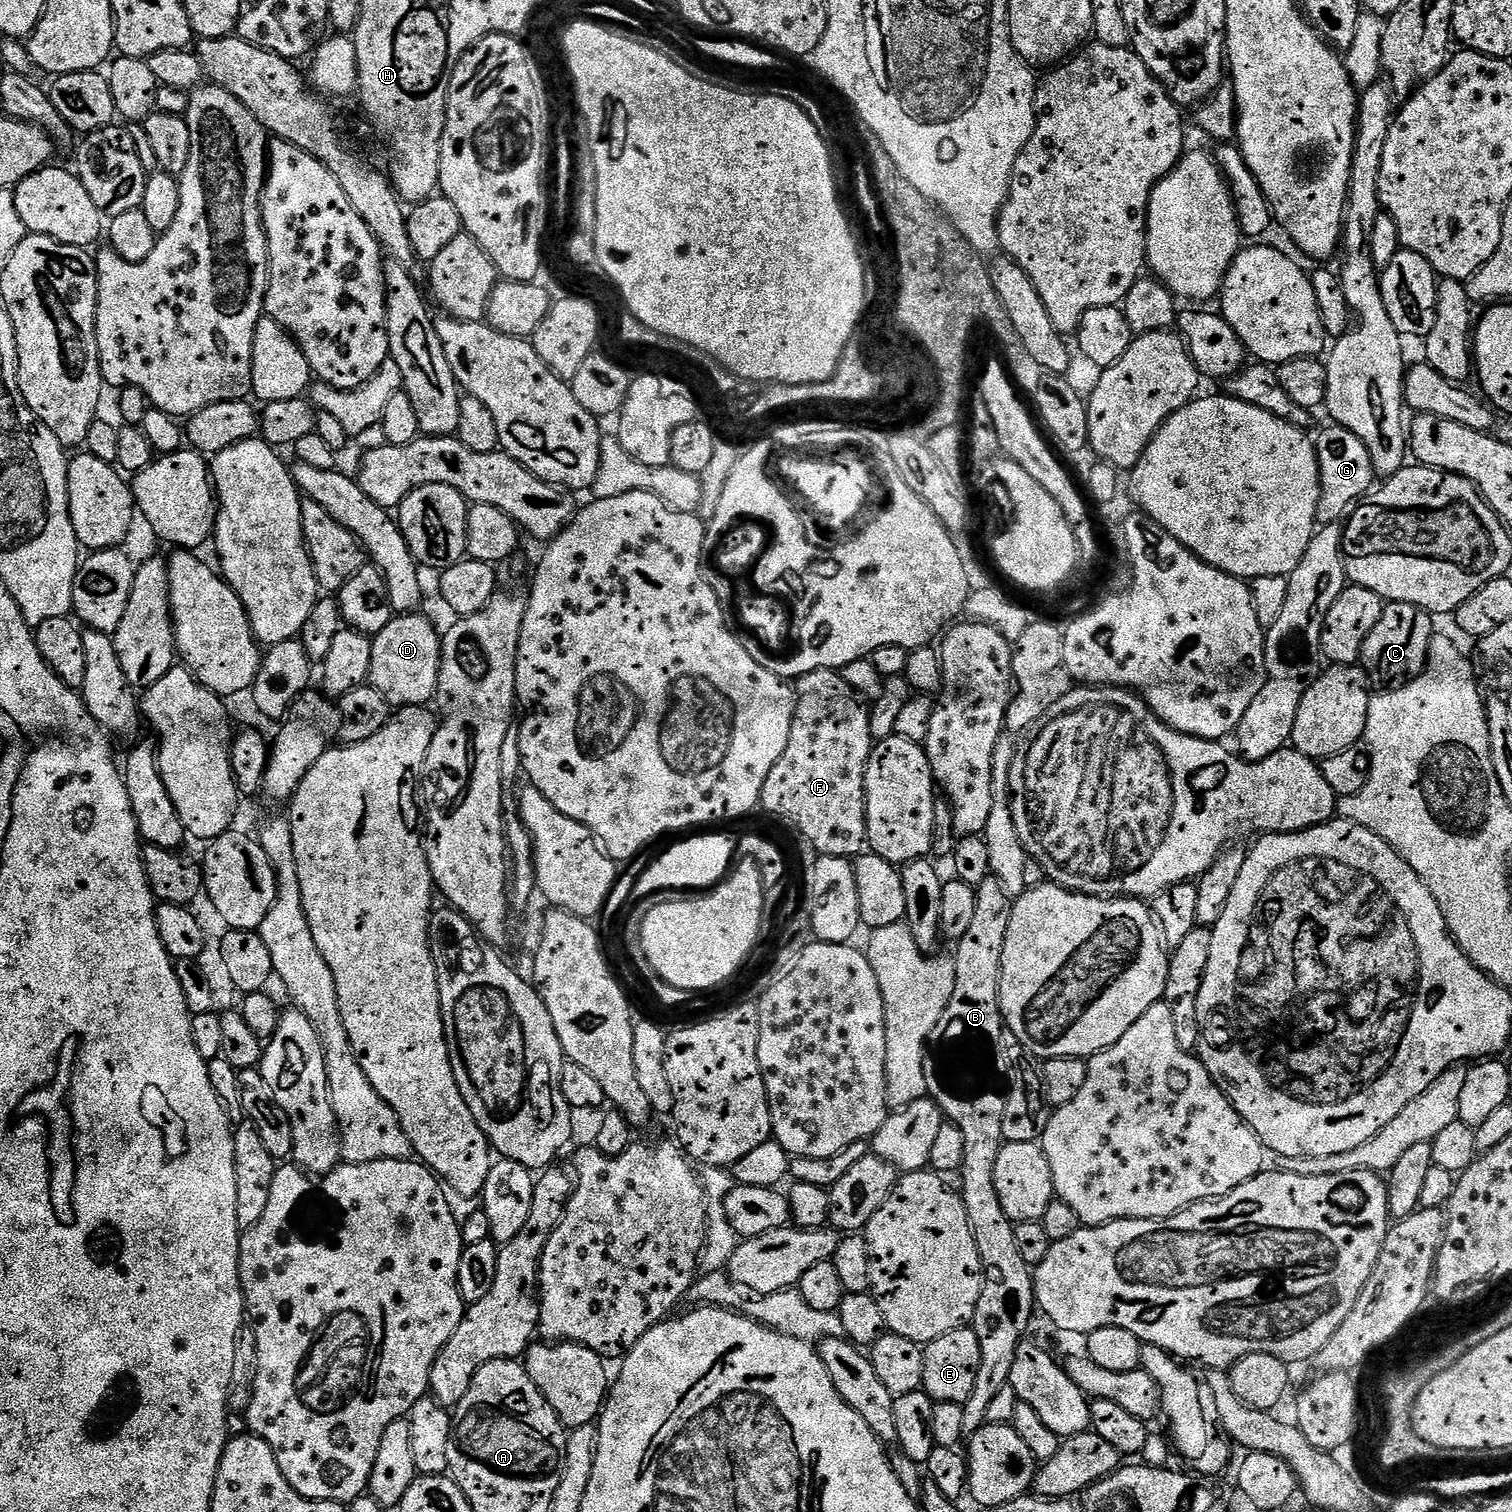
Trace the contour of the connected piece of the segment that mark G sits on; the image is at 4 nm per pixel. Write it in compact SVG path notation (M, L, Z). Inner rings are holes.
M1339 426L1325 427L1320 433L1321 436L1317 435L1314 440L1320 463L1320 505L1316 522L1323 526L1343 521L1369 495L1377 474L1370 450L1358 434L1350 434L1350 430Z

